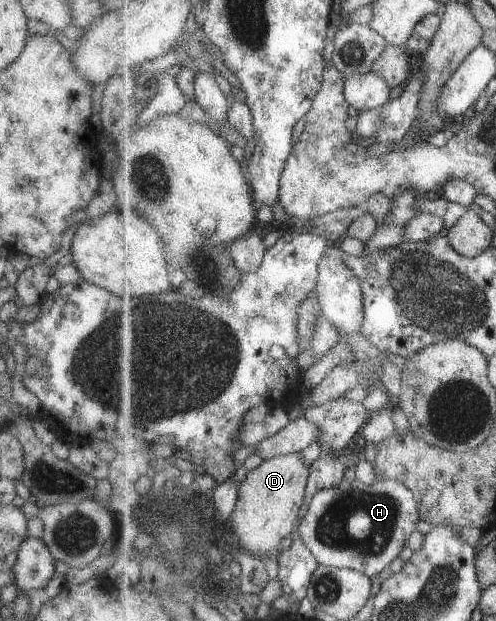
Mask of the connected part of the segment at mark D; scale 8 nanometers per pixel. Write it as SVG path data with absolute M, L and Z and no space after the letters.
M297 452L264 460L249 471L241 482L231 513L231 527L241 548L258 558L280 553L283 541L296 530L297 519L301 517L310 467L301 461L301 452Z

